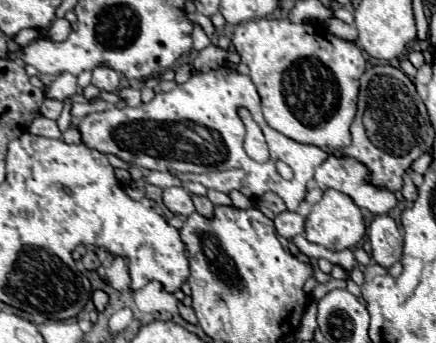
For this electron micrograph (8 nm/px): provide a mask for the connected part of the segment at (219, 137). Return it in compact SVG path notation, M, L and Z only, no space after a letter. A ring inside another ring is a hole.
M233 68L193 72L185 84L177 84L171 92L155 94L151 102L139 108L109 108L105 112L95 112L85 116L77 128L83 136L83 144L103 154L117 154L129 164L143 166L147 170L171 172L183 182L201 182L205 188L213 188L225 194L229 194L231 190L239 190L247 196L247 186L251 186L249 198L259 198L265 192L275 192L291 212L295 212L297 206L303 202L307 182L313 178L315 168L327 160L325 150L311 144L295 142L273 130L259 110L259 94L251 78L239 74ZM239 106L251 110L255 124L265 134L271 154L265 164L257 164L243 150L245 126L237 116ZM275 160L283 160L287 162L287 166L291 166L293 180L287 182L277 174Z

